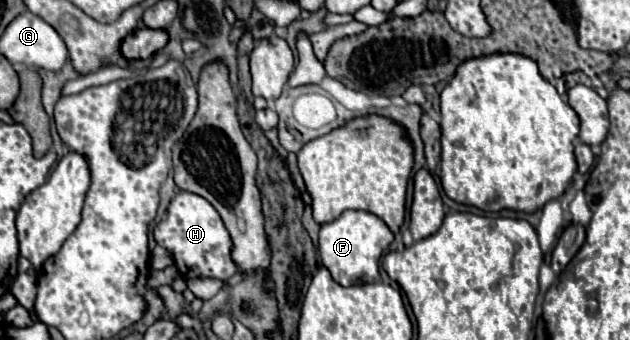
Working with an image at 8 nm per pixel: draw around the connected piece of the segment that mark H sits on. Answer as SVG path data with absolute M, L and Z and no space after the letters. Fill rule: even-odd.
M182 190L170 200L166 220L162 220L154 228L154 240L158 242L158 246L164 246L174 256L174 264L178 266L184 278L210 276L218 280L228 280L238 270L230 258L230 234L220 214L208 200L194 192Z

